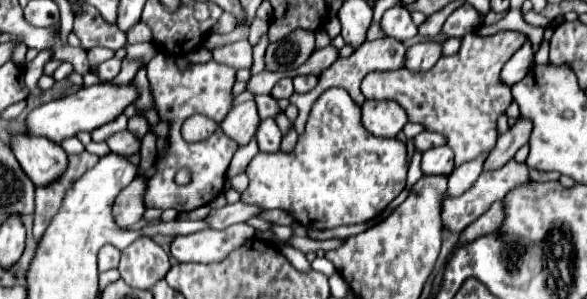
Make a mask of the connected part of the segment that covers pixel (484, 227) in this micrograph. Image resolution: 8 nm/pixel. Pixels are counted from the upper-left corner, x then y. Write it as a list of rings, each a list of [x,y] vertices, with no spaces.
[[[502,201],[494,203],[482,217],[478,217],[474,223],[470,223],[462,233],[460,233],[460,239],[458,239],[458,245],[466,243],[466,241],[472,241],[474,237],[480,237],[484,233],[490,233],[494,229],[498,229],[498,225],[502,223]]]

